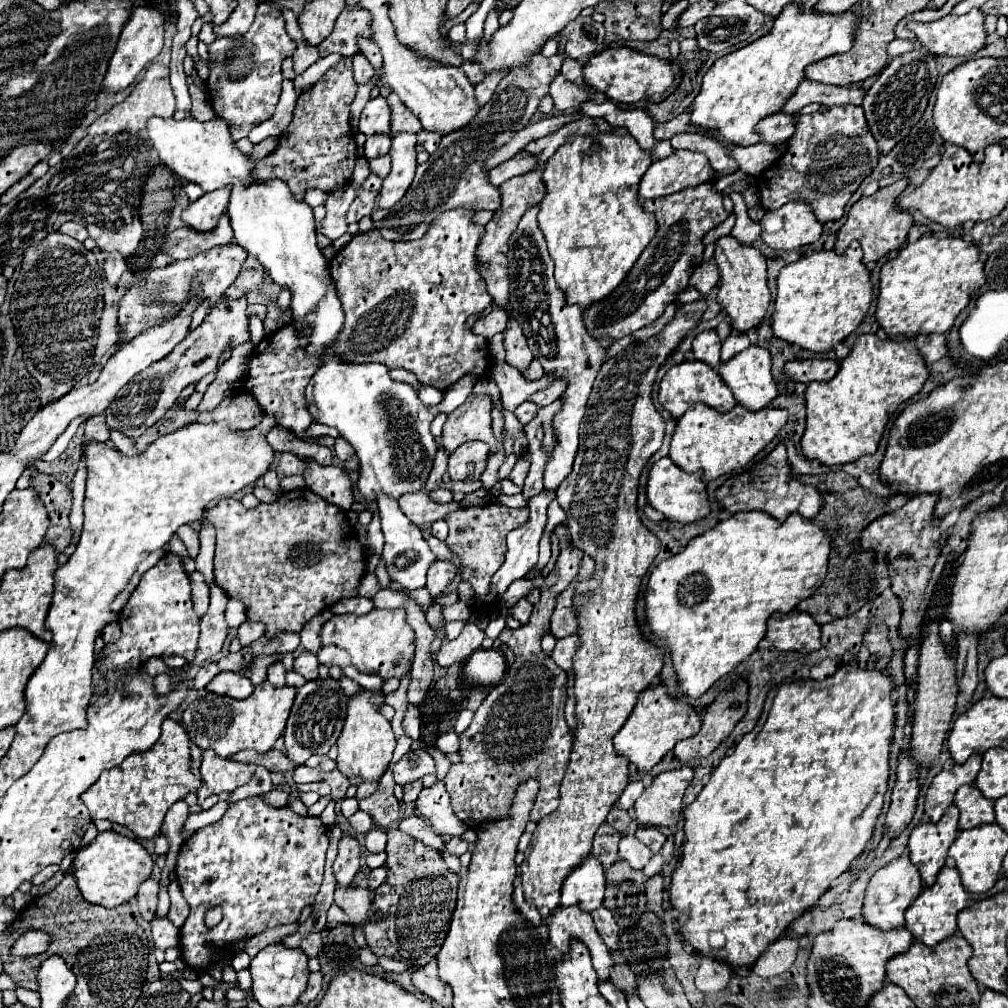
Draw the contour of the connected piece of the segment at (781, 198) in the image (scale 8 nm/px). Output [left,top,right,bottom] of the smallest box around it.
[758,107,878,221]

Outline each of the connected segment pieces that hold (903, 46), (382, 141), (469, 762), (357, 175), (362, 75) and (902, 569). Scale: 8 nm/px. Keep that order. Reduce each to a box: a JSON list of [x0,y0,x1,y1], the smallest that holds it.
[[888,39,916,61],[364,133,390,159],[444,523,584,831],[351,155,371,190],[352,53,374,83],[860,495,942,639]]

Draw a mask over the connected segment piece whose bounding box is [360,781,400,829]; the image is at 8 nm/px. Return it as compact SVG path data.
M386 781L380 783L380 791L376 789L372 797L360 801L360 809L366 811L372 817L374 825L380 829L388 827L390 823L394 823L400 817L400 803L394 797L394 809L392 809L392 787Z

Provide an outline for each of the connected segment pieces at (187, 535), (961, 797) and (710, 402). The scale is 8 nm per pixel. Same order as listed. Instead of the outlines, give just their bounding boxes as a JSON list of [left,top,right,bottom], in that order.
[[176,525,200,559],[954,785,994,829],[658,361,736,419]]

